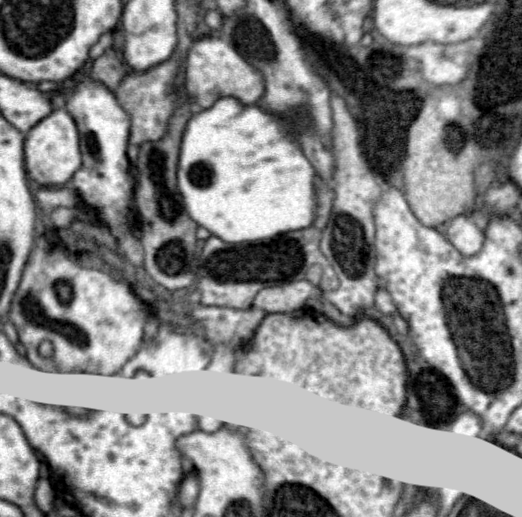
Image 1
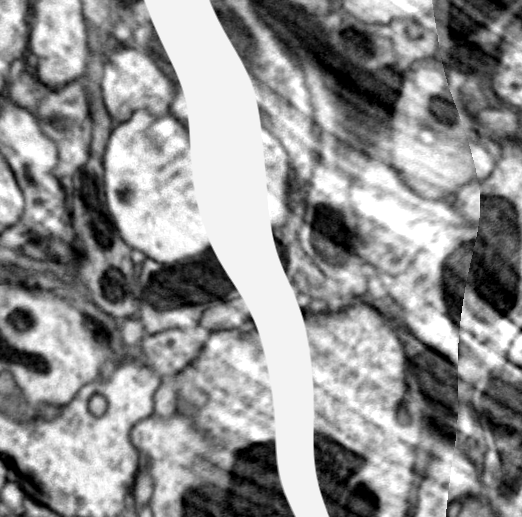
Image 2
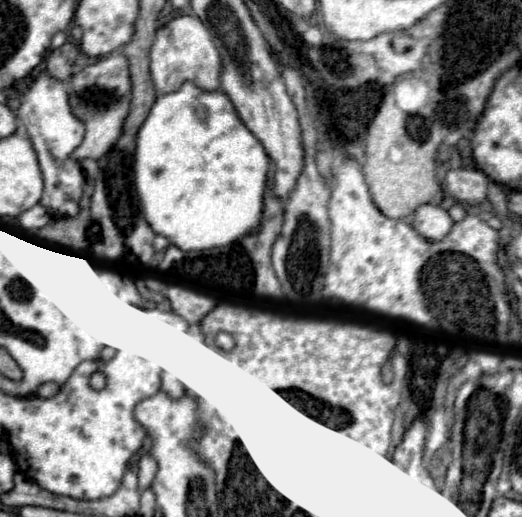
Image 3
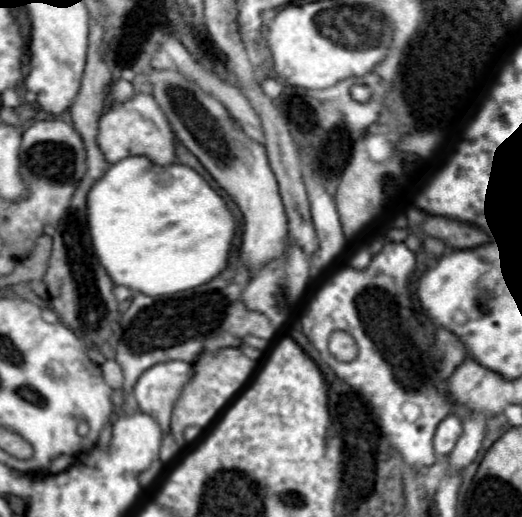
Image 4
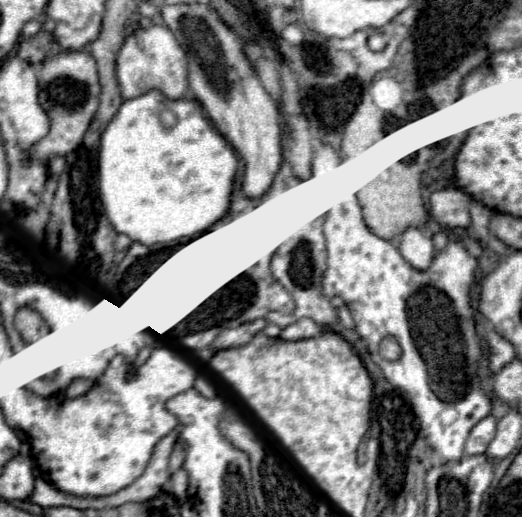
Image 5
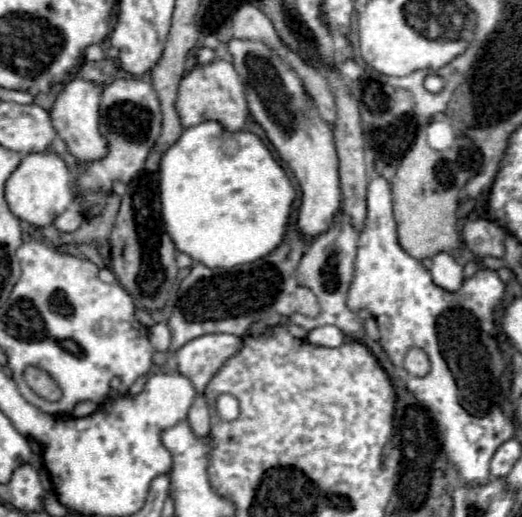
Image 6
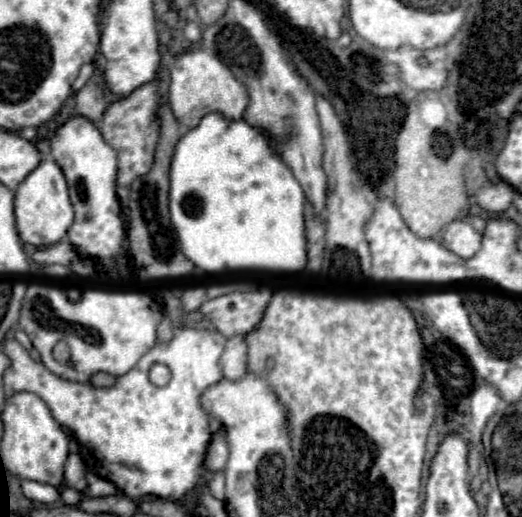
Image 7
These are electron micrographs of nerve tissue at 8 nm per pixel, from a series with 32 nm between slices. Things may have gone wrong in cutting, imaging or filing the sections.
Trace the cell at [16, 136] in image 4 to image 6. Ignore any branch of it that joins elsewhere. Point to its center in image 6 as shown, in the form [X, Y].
[76, 112]

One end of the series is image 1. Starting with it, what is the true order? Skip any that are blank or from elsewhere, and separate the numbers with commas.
1, 7, 2, 3, 5, 6, 4

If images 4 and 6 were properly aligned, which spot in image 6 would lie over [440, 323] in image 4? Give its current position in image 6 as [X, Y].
[515, 350]

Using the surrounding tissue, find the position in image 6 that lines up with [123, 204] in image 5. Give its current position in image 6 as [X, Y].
[187, 225]

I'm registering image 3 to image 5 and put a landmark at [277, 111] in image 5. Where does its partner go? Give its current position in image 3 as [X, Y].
[300, 113]

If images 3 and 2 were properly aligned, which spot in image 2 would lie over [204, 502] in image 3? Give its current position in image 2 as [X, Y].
[203, 514]

